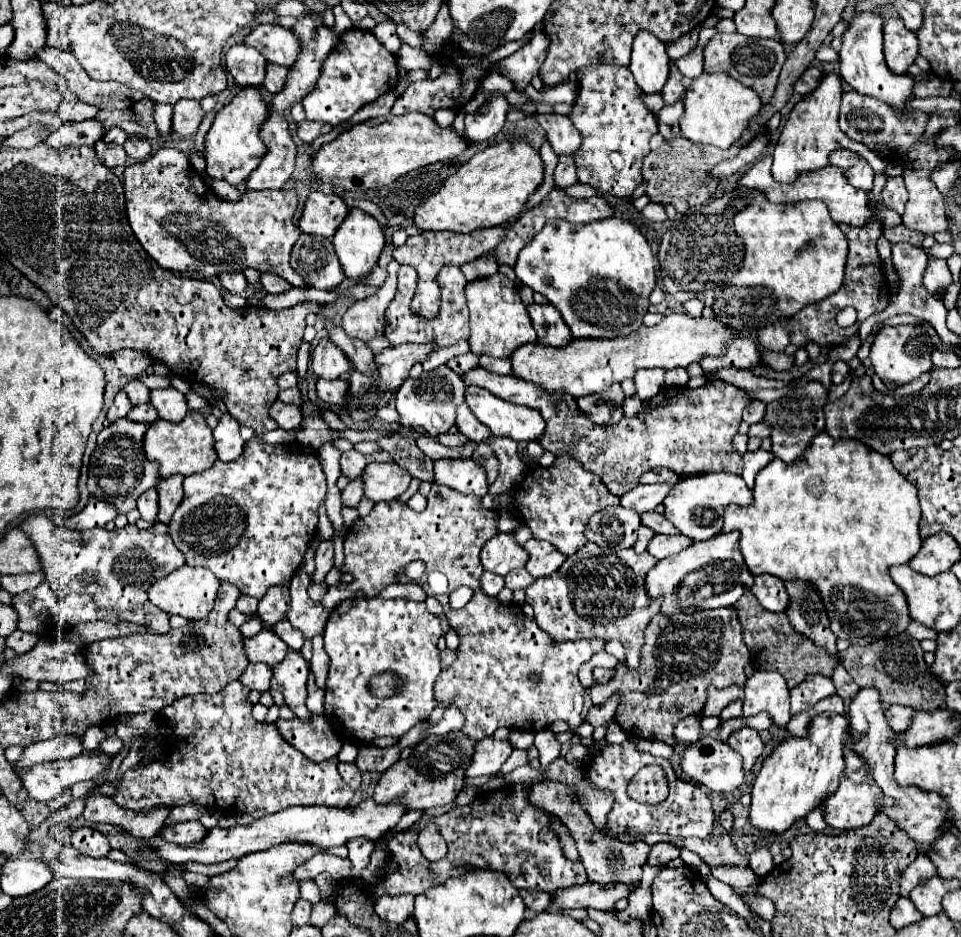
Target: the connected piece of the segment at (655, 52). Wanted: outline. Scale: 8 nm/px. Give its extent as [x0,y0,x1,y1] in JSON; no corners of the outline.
[629,31,669,93]

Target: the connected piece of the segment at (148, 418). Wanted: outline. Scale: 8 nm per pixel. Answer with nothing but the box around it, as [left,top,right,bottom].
[127,403,159,423]

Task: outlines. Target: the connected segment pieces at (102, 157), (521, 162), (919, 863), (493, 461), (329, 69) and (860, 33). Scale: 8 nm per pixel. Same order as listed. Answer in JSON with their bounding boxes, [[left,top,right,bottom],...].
[[95,139,127,169],[415,139,545,233],[901,853,935,897],[483,455,497,485],[303,29,399,127],[839,13,915,117]]

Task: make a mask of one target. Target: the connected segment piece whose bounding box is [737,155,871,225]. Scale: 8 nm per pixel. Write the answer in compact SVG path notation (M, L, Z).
M772 156L761 157L745 175L743 179L737 183L739 187L747 187L747 189L757 189L761 191L771 203L797 203L797 201L805 201L805 199L821 199L827 209L829 215L835 223L847 223L847 225L865 225L867 219L871 217L871 209L869 209L869 199L867 193L861 189L855 189L853 185L847 183L847 179L843 177L843 171L839 171L833 165L827 165L823 169L817 171L809 171L809 173L801 173L793 183L779 183L773 179L771 174Z

